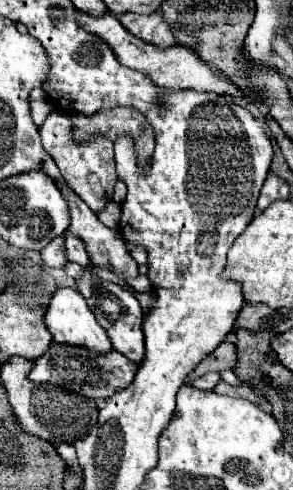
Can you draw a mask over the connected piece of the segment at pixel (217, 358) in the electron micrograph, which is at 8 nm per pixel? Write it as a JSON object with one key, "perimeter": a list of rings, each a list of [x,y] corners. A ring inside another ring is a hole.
{"perimeter":[[[225,341],[225,343],[221,343],[211,355],[207,355],[207,357],[187,375],[185,383],[189,385],[195,377],[201,377],[201,375],[205,375],[205,373],[209,373],[209,371],[225,371],[225,369],[231,369],[231,367],[235,365],[235,361],[237,361],[235,345],[229,343],[229,341]]]}

